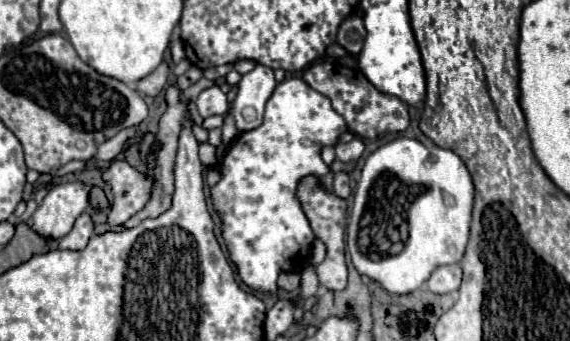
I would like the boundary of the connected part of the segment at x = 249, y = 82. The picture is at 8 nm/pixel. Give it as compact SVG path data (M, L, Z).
M257 65L251 73L241 77L237 97L229 105L229 113L235 117L235 127L241 133L257 129L263 123L263 111L275 87L277 81L269 67Z

